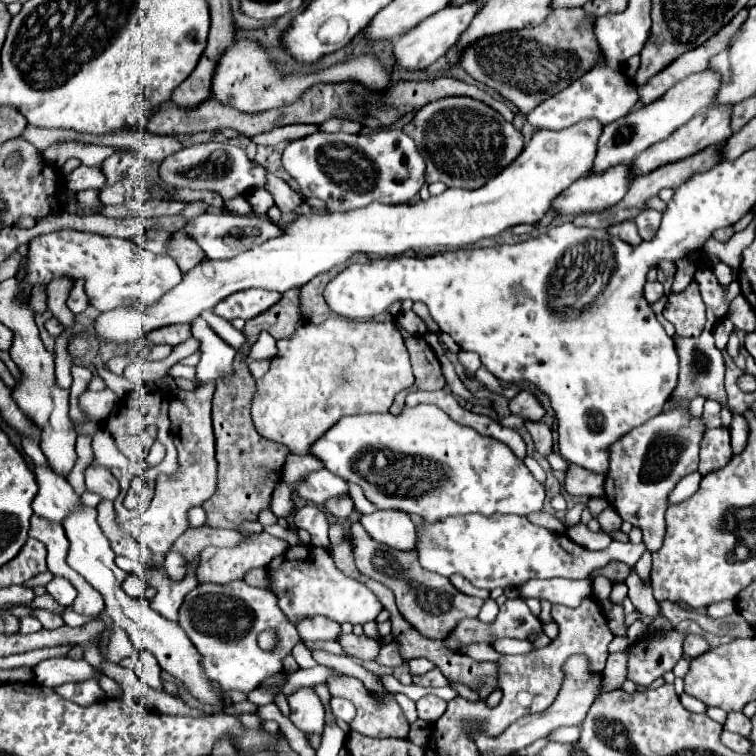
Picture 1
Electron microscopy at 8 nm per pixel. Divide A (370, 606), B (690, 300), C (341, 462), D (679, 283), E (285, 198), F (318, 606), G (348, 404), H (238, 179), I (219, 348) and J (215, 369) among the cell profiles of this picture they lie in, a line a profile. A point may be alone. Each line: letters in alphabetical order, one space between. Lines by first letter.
A F
B
C
D
E
G
H
I J

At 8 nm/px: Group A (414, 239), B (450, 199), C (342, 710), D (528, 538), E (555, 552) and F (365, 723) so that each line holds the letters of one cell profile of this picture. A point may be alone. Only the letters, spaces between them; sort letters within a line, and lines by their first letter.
A B
C
D E
F

